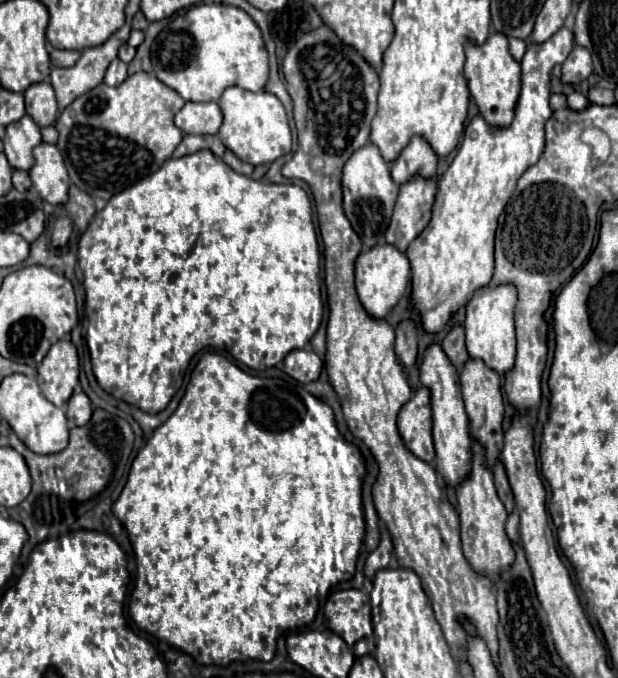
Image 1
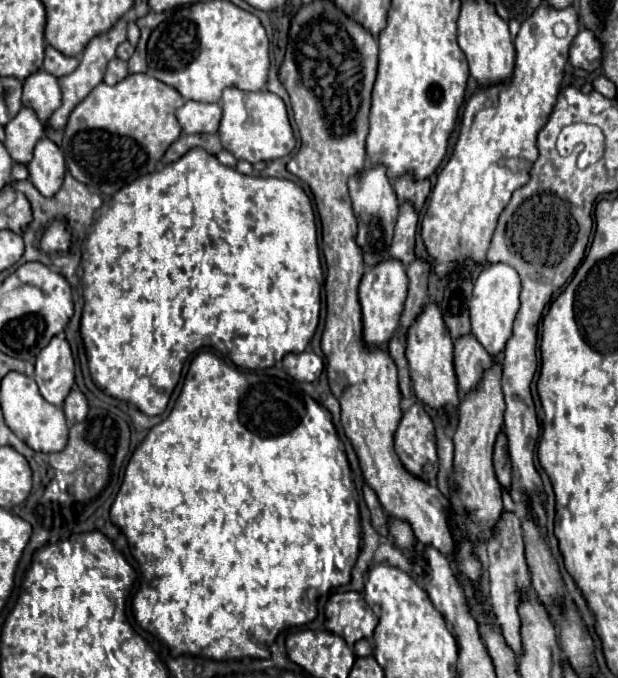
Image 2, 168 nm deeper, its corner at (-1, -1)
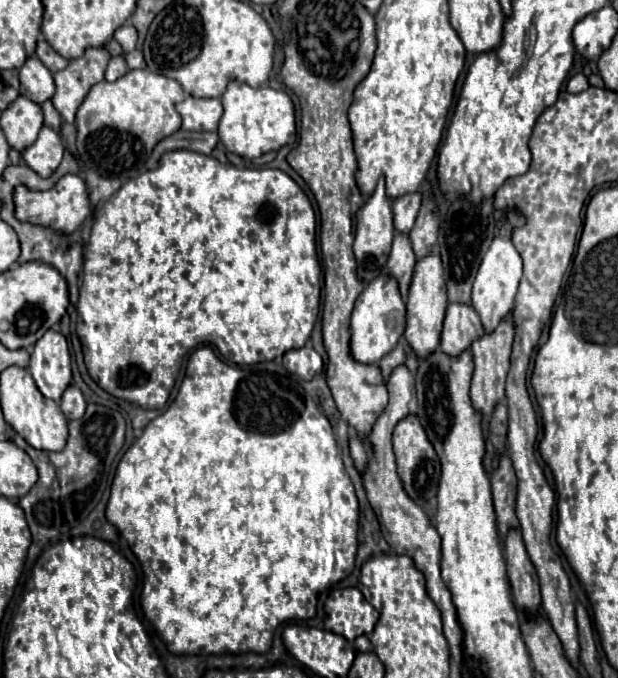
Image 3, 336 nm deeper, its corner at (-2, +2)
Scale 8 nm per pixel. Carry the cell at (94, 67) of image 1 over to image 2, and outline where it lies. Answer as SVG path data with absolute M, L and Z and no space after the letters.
M119 22L119 24L117 24L115 28L111 28L109 32L101 34L101 36L95 36L95 38L85 46L85 50L83 50L83 54L81 54L81 58L79 58L79 66L77 66L71 74L59 78L59 86L61 86L61 92L63 92L63 100L61 100L61 106L59 106L59 108L51 114L51 118L49 118L49 124L51 124L53 128L63 130L65 124L67 124L67 118L69 118L71 110L73 110L99 82L103 82L105 66L107 66L107 62L109 62L111 58L115 58L115 50L117 50L117 46L119 46L121 42L125 42L125 22Z

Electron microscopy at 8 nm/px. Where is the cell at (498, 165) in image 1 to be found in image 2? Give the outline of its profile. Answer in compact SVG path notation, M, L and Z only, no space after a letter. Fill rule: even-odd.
M547 2L539 4L533 14L521 24L519 34L513 40L515 46L515 68L513 76L507 82L479 86L477 92L467 100L463 108L463 118L459 126L459 136L453 146L453 152L447 164L439 170L435 188L431 192L431 200L421 224L421 236L427 246L427 252L435 258L435 272L441 276L449 274L449 268L457 264L457 256L465 256L465 252L473 252L477 256L477 264L485 260L485 252L491 244L493 230L497 226L497 218L511 200L511 194L529 182L529 172L537 160L537 132L547 124L553 106L557 102L559 86L565 74L565 64L569 60L569 44L581 30L579 14L575 6L567 8L551 8ZM563 22L567 26L567 34L563 38L555 36L555 24Z

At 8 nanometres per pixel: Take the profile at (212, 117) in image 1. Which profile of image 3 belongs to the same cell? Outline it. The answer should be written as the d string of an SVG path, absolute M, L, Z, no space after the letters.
M186 97L176 105L182 117L182 129L186 131L216 131L222 117L220 99L196 99Z

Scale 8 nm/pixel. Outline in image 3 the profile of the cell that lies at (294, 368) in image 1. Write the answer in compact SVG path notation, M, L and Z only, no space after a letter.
M306 345L302 349L288 351L284 355L284 367L290 373L294 373L294 375L298 375L298 377L302 377L306 381L310 381L310 379L314 379L322 371L324 363L322 363L322 357L314 351L314 347Z

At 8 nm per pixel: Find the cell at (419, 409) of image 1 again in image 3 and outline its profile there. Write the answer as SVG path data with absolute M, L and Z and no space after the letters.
M408 415L396 425L396 429L394 429L394 453L396 453L398 475L402 479L404 491L408 493L408 497L416 505L424 507L426 503L430 503L436 497L438 481L440 481L440 459L438 459L434 447L430 445L426 431L422 429L416 415Z

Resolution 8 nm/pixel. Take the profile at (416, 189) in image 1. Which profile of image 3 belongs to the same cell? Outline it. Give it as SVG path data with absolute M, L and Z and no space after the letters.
M396 233L394 243L392 243L392 251L390 251L390 259L386 263L386 271L398 279L404 299L408 295L414 265L416 265L416 259L414 259L414 251L412 251L408 235L406 233Z

